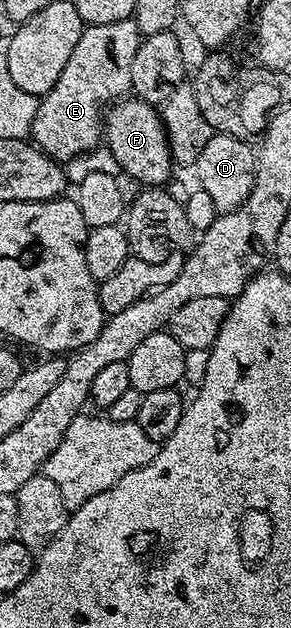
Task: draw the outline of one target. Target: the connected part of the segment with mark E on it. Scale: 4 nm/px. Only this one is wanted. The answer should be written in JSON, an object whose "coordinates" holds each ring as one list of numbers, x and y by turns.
{"coordinates":[[132,19,86,25,83,35,79,35,79,43,75,43,75,51,71,51,71,59,67,59,67,67,63,67,63,75,59,75,55,87,39,100,31,132,32,144,58,163,66,163,73,156,100,146,103,110,132,90,131,63,135,63,135,51,139,51,142,40]]}

